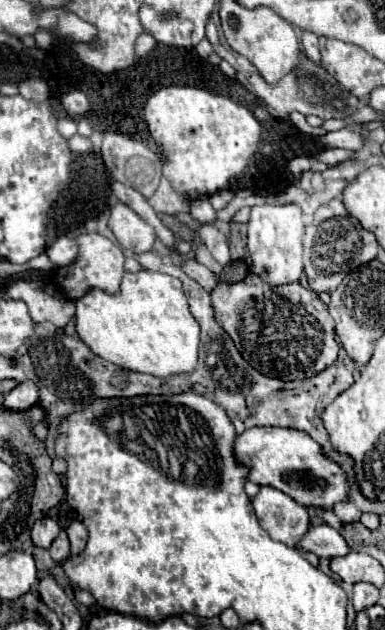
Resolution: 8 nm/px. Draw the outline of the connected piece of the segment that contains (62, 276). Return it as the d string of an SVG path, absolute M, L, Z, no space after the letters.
M88 233L88 235L80 235L78 239L80 251L78 251L78 259L68 265L68 267L60 267L58 271L54 271L54 275L50 277L50 281L72 301L76 301L78 297L82 297L88 289L102 289L106 293L118 293L120 289L120 279L124 275L124 253L118 245L114 245L110 239L98 235L98 233Z

